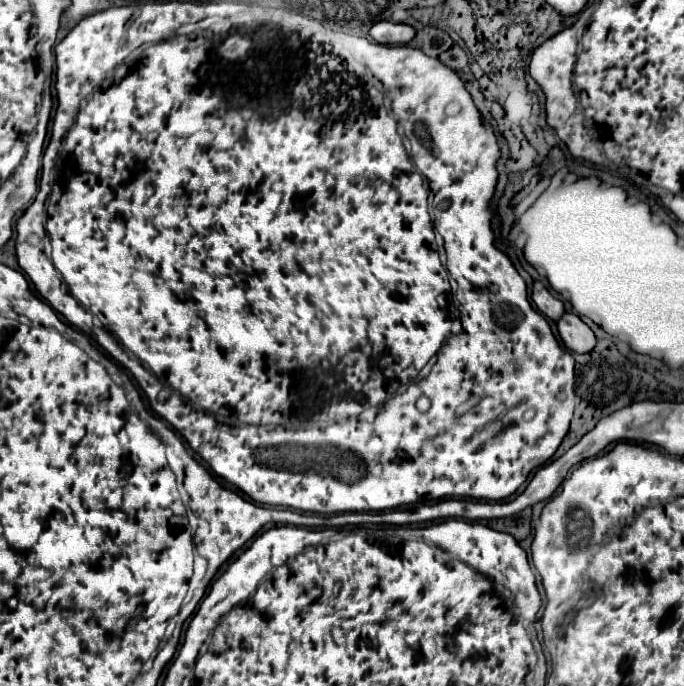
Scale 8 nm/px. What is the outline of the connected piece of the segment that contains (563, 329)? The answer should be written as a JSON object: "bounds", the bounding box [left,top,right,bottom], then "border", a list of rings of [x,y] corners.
{"bounds":[556,313,596,353],"border":[[[564,313],[556,321],[558,335],[566,349],[576,351],[576,353],[588,353],[596,345],[596,337],[592,329],[576,315],[576,313]]]}

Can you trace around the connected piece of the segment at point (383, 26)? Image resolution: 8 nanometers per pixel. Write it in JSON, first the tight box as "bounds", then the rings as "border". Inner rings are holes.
{"bounds":[370,21,416,45],"border":[[[380,21],[370,29],[370,35],[378,43],[388,45],[406,45],[416,37],[416,29],[404,23],[392,23],[392,21]]]}

